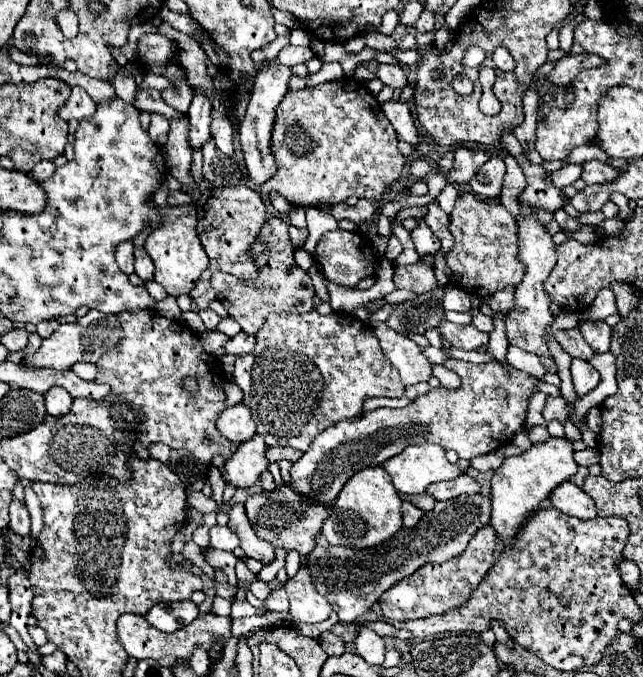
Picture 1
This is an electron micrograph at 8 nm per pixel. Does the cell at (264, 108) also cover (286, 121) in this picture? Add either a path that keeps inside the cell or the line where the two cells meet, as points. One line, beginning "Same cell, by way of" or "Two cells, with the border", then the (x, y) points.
Two cells, with the border (259, 188), (260, 185), (270, 180), (278, 172), (278, 164), (271, 148), (271, 138), (277, 108), (288, 92)

